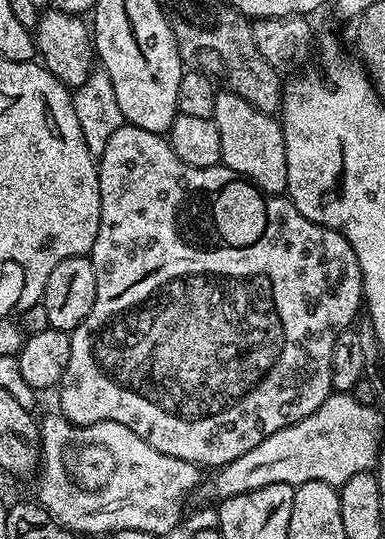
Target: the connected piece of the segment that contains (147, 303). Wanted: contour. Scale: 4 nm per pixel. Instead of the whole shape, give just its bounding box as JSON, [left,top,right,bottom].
[59,122,363,466]

